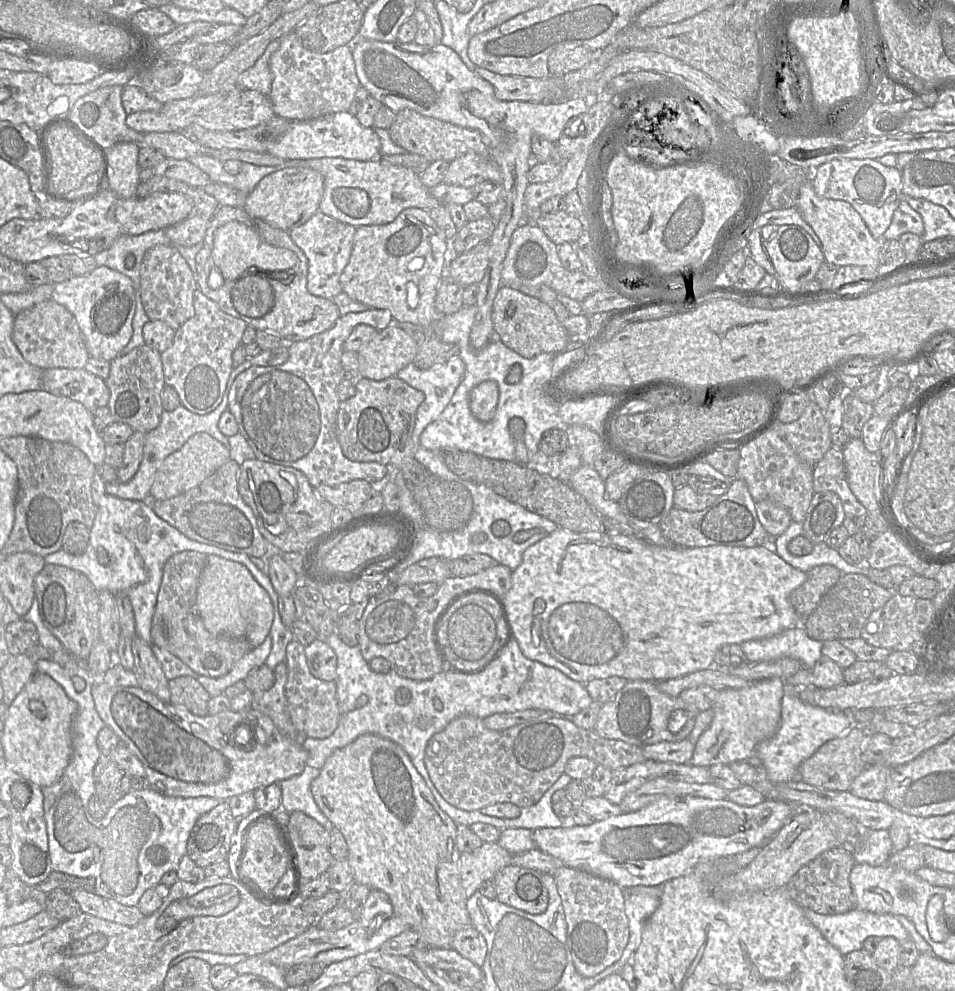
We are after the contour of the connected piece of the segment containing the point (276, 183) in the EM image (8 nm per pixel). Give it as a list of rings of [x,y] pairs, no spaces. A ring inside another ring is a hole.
[[[289,167],[264,177],[247,196],[243,208],[250,216],[289,233],[319,211],[323,193],[324,178],[319,172],[306,167]]]

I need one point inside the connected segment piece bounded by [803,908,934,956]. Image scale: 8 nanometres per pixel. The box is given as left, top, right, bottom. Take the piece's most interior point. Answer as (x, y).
(847, 931)

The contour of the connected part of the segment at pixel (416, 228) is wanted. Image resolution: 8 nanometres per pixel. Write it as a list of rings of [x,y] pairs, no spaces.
[[[405,209],[389,224],[356,227],[351,256],[340,276],[342,292],[371,309],[389,310],[398,324],[429,330],[440,317],[435,298],[450,255],[450,241],[428,211]]]

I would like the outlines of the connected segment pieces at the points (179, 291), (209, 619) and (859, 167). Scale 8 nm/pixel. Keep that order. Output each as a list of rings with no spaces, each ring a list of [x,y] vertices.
[[[155,245],[148,249],[140,269],[140,294],[142,306],[150,320],[161,320],[177,330],[195,314],[194,292],[197,282],[175,245]]]
[[[216,555],[207,556],[197,589],[196,609],[210,633],[244,637],[250,649],[258,647],[270,634],[273,622],[271,599],[241,563]]]
[[[834,159],[820,165],[811,174],[811,182],[819,197],[849,203],[861,216],[871,235],[884,240],[893,213],[902,201],[902,172],[876,159]]]

